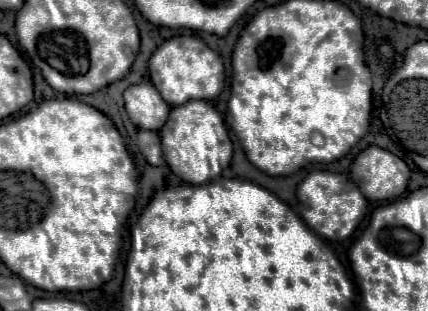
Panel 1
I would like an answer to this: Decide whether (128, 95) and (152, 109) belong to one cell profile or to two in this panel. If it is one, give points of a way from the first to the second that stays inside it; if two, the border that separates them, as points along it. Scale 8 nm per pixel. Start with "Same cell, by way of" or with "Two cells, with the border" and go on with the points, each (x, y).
Same cell, by way of (142, 107)

